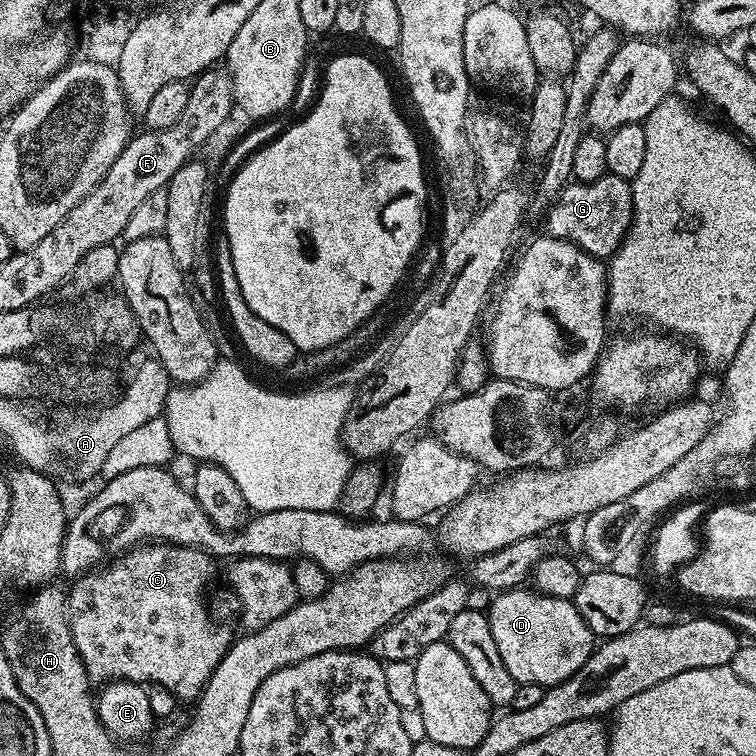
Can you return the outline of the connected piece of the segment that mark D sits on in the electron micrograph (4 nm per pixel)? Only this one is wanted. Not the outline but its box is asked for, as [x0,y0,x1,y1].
[486,586,592,689]

